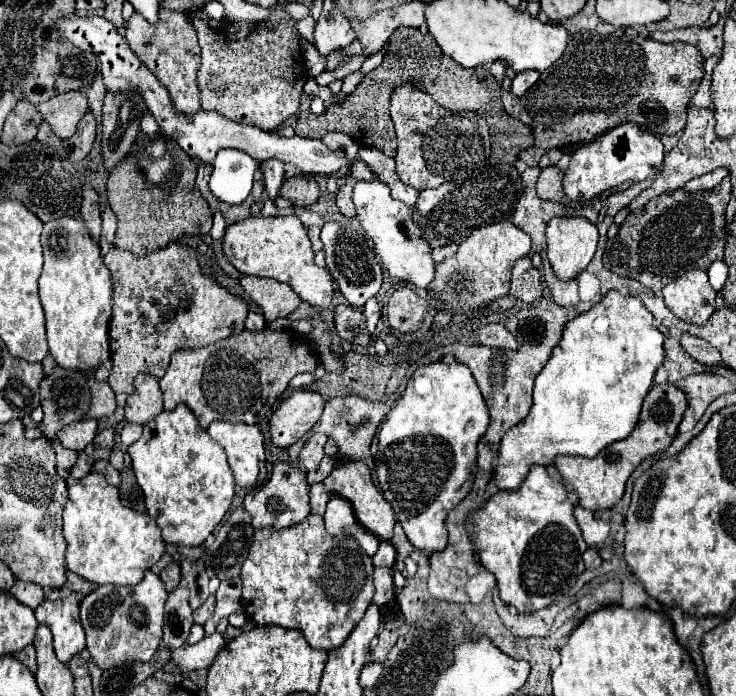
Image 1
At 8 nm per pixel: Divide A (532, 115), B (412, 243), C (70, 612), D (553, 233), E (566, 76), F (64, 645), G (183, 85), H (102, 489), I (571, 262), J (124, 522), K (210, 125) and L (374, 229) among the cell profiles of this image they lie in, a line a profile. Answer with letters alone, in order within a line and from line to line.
A E
B L
C F
D I
G
H J
K

